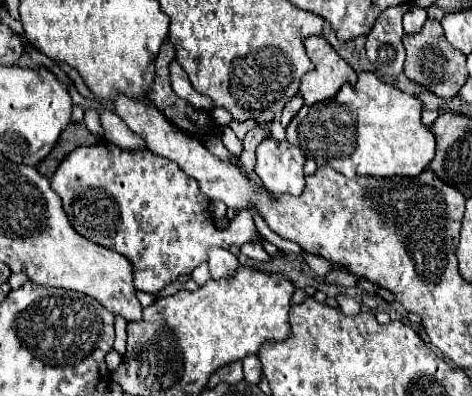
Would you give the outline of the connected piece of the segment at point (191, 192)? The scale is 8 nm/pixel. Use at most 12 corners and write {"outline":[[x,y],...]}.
{"outline":[[115,143],[73,149],[51,187],[77,233],[157,293],[229,227],[173,161]]}

